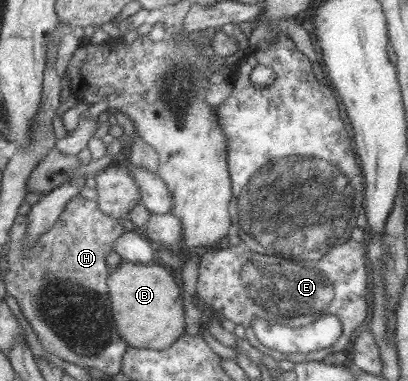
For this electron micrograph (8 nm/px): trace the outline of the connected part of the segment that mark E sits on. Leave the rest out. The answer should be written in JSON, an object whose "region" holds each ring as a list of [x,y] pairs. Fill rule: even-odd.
{"region":[[[354,240],[332,246],[318,261],[304,261],[265,255],[250,251],[241,242],[237,248],[202,250],[198,267],[195,296],[205,304],[206,312],[215,310],[222,316],[245,328],[250,344],[275,361],[291,361],[294,365],[309,361],[324,361],[328,355],[344,352],[352,345],[354,331],[367,328],[368,267],[366,246]],[[324,314],[336,314],[343,324],[343,332],[337,342],[326,348],[301,355],[286,355],[262,345],[255,336],[253,320],[264,318],[274,324],[298,327],[316,322]]]}

